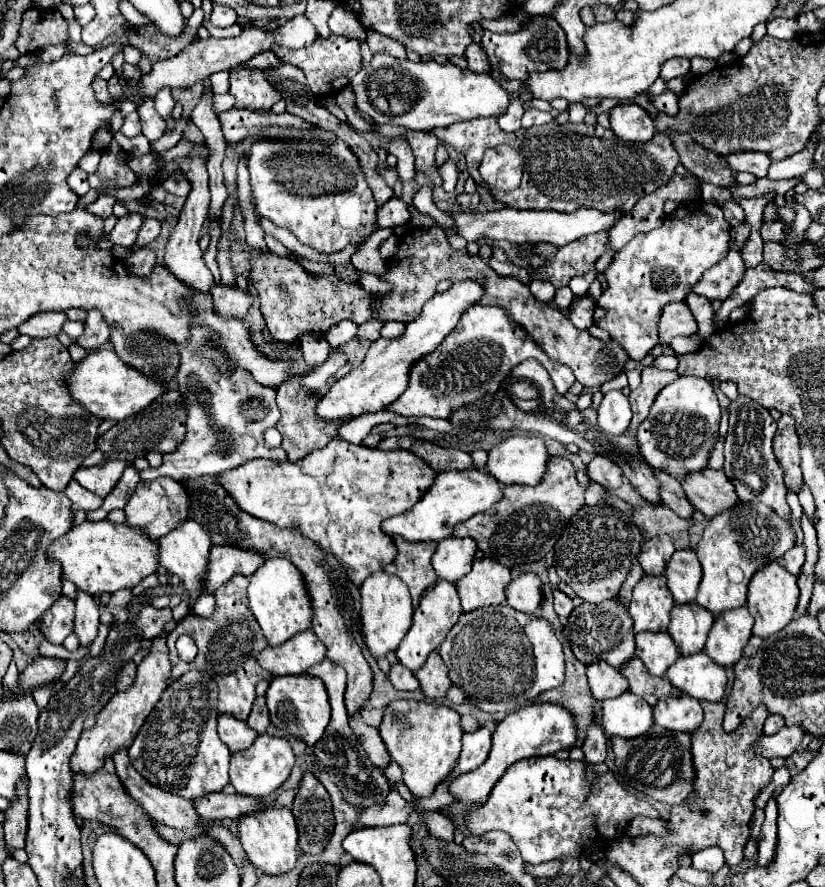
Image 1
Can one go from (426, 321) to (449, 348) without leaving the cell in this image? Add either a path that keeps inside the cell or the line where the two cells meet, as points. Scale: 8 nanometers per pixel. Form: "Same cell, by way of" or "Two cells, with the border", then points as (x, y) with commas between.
Two cells, with the border (413, 367), (413, 364), (416, 364), (423, 356), (434, 352), (434, 349), (455, 330), (457, 324), (461, 321), (461, 316), (468, 309)

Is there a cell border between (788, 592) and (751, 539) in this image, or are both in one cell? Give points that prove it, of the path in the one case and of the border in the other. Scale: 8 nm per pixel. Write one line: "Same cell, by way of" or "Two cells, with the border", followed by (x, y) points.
Two cells, with the border (746, 607), (748, 585), (751, 581), (751, 578), (753, 577), (753, 574), (755, 574), (757, 570), (764, 568), (772, 560), (781, 562)

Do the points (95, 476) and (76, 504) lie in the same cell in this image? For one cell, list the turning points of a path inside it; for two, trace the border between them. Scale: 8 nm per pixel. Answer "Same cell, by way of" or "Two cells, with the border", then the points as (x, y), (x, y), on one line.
Two cells, with the border (73, 479), (81, 484), (83, 488), (94, 492), (97, 496), (104, 499)

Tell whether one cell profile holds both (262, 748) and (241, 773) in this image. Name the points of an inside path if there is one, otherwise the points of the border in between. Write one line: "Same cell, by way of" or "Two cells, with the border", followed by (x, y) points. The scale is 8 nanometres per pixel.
Same cell, by way of (250, 768)

